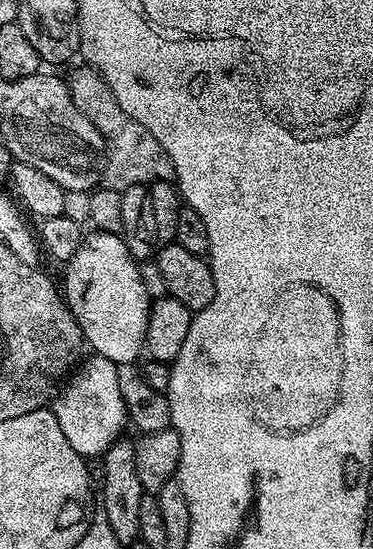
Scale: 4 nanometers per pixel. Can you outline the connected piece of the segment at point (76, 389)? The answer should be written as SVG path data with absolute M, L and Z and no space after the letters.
M91 355L81 365L66 378L65 384L58 390L53 401L53 411L57 415L57 423L61 423L61 432L65 434L65 439L69 439L73 451L77 451L85 459L99 459L114 441L124 436L123 428L126 430L129 425L121 369L109 359L98 355Z

